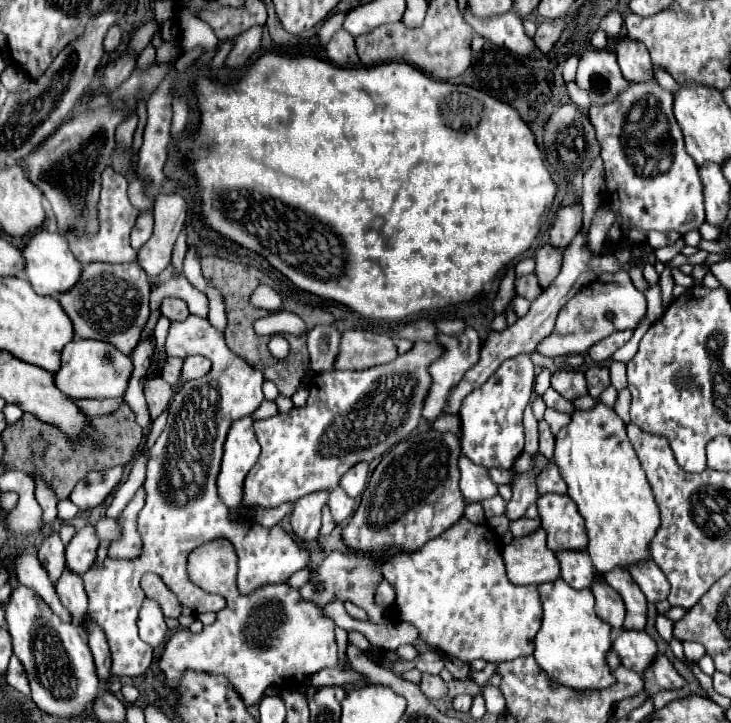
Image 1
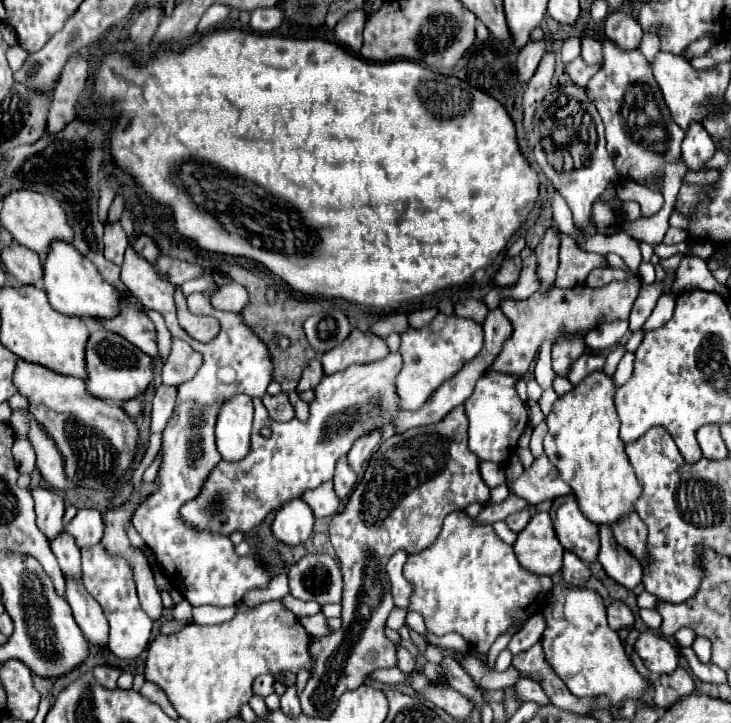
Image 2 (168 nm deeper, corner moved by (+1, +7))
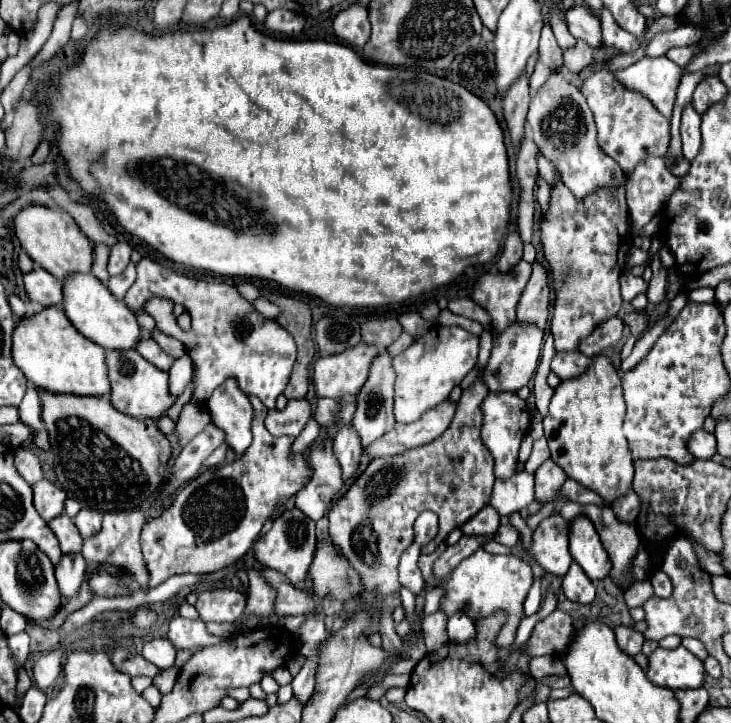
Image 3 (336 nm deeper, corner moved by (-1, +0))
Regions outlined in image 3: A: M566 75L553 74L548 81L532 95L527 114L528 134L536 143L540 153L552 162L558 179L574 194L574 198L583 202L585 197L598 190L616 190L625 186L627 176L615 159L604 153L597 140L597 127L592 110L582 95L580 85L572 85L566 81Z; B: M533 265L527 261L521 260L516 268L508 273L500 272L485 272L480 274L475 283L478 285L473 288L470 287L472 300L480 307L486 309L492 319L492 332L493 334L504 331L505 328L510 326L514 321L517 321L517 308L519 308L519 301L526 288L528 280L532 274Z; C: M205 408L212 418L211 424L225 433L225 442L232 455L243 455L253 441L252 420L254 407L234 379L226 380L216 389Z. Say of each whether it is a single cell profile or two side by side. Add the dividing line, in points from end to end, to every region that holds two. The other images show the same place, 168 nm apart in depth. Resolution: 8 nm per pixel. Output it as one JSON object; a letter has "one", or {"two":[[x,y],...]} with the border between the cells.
{"A":"one","B":"one","C":"one"}

